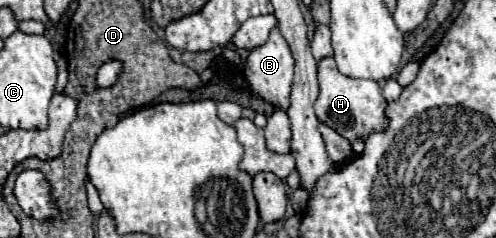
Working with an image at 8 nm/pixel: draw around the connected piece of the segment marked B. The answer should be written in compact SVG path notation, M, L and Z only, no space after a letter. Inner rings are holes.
M276 27L276 29L272 29L272 33L264 45L258 45L256 49L250 51L250 55L246 59L246 67L244 67L244 77L256 95L260 95L264 101L278 105L280 109L286 111L290 105L292 71L294 71L294 59L292 59L290 47L288 47L286 39L282 37L280 29Z

